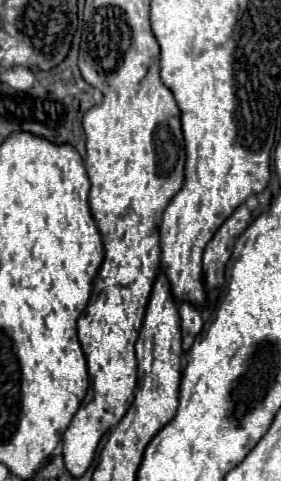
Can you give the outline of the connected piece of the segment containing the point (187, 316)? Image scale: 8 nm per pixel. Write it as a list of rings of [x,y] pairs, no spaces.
[[[181,302],[179,314],[181,314],[181,330],[183,330],[183,350],[189,350],[189,346],[193,344],[193,338],[201,332],[201,326],[203,326],[201,310],[189,302]]]

